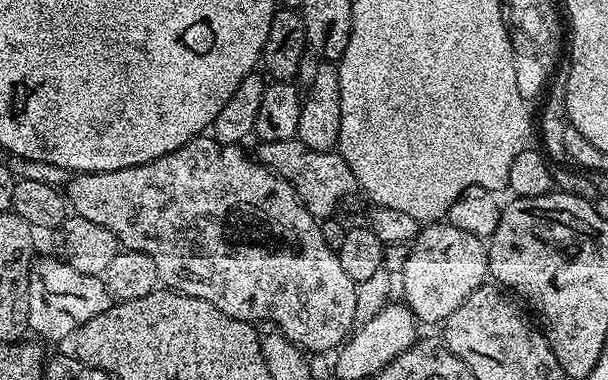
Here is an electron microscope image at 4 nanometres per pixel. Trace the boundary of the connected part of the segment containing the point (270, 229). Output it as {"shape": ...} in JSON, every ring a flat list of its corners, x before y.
{"shape":[[200,134,192,138,184,146,172,150,172,154,164,154,164,158,156,158,152,162,144,162,140,166,128,166,120,170,107,172,80,172,71,175,69,184,64,189,64,195,69,211,80,218,88,218,88,222,96,222,96,226,104,226,104,230,111,232,117,238,123,249,140,254,148,254,152,262,156,262,158,279,169,291,182,292,192,298,200,298,204,302,212,302,216,310,228,314,237,320,259,322,267,320,270,325,282,333,302,352,330,352,342,348,348,337,355,331,357,312,357,288,344,266,340,266,337,251,329,248,321,234,319,217,312,215,302,205,294,187,284,178,271,172,265,164,258,163,253,155,245,152,245,147,237,144,221,144,209,134]]}

